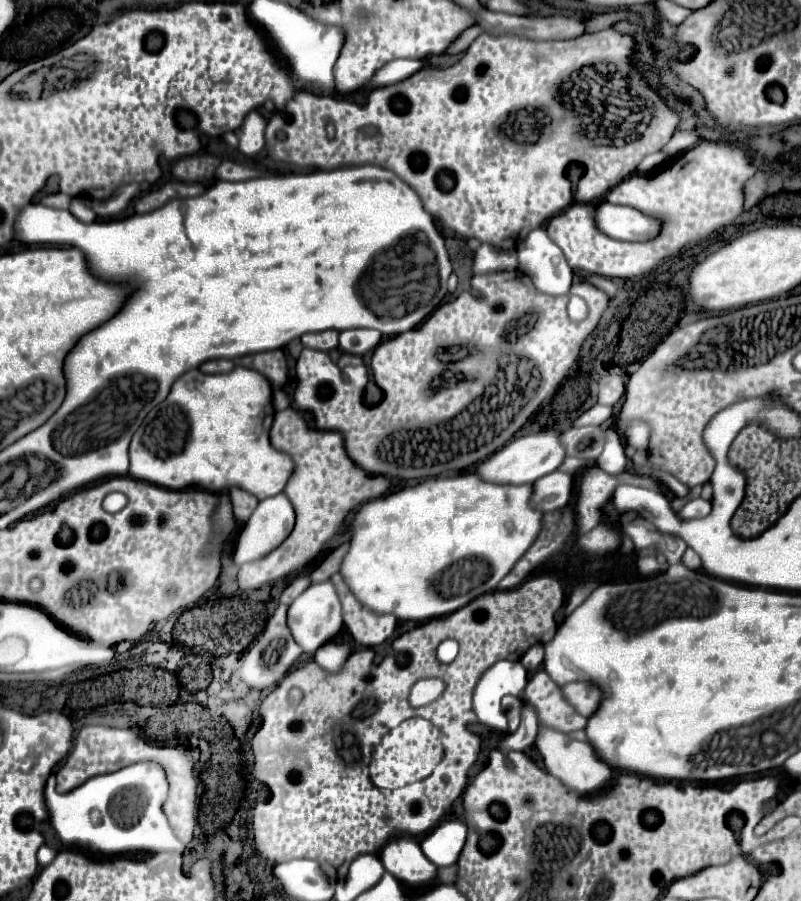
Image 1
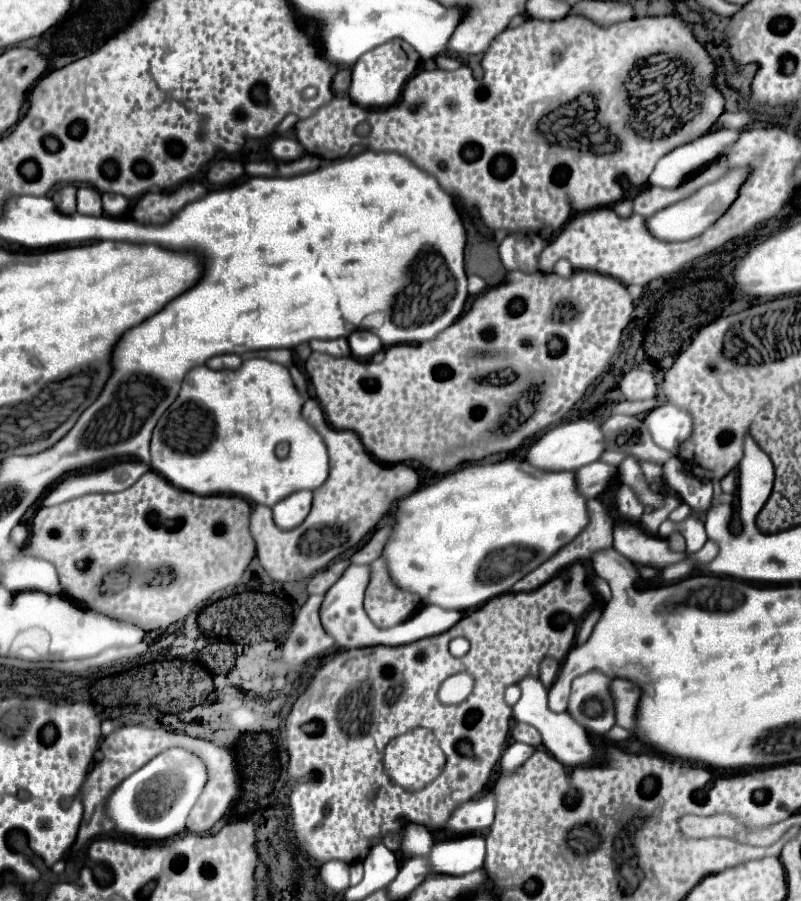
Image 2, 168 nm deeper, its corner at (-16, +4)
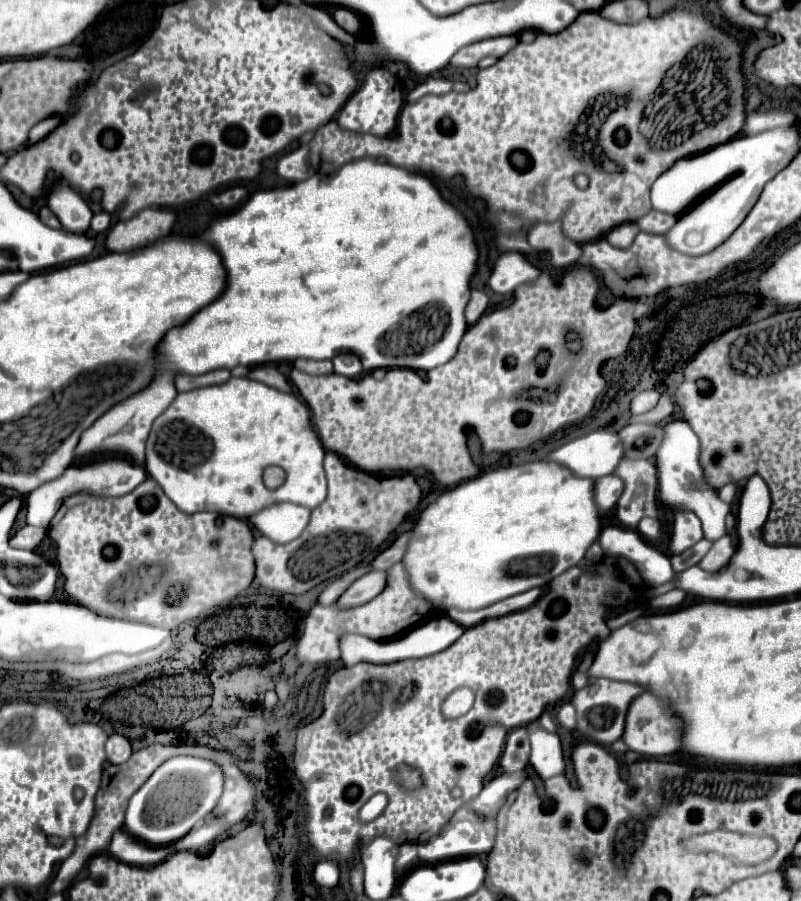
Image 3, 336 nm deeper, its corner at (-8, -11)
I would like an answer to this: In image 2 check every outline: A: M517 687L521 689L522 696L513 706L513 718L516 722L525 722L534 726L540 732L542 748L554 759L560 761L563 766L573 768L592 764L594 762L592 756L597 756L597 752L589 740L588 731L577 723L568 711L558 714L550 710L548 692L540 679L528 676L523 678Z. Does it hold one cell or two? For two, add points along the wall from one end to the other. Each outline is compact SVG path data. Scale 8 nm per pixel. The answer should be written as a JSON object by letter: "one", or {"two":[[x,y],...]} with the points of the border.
{"A":"one"}

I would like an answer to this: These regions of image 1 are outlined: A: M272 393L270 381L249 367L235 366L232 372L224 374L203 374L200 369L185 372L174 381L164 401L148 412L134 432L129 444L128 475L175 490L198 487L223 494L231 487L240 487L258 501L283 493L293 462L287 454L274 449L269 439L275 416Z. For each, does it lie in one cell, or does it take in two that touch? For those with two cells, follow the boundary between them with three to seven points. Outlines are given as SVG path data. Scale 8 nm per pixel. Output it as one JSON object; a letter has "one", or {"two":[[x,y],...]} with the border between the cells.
{"A":"one"}

